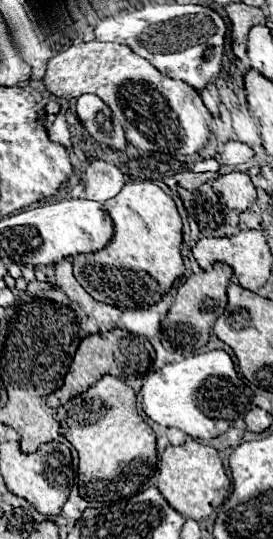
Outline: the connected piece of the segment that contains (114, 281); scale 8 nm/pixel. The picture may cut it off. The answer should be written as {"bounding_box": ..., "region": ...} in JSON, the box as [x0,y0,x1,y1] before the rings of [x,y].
{"bounding_box":[76,183,184,307],"region":[[[126,183],[122,191],[104,203],[114,223],[114,237],[96,253],[76,255],[76,281],[96,299],[114,307],[144,307],[158,303],[172,283],[184,273],[180,255],[182,219],[172,197],[156,183]]]}

